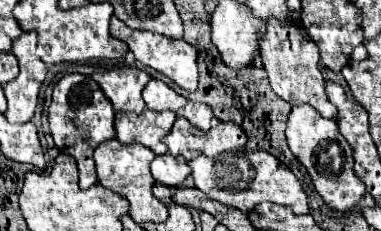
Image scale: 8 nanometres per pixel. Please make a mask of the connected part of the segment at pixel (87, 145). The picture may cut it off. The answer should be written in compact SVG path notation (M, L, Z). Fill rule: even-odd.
M68 74L64 76L52 92L52 102L48 108L48 122L50 122L50 134L54 138L56 148L62 154L70 154L80 172L80 190L88 190L92 184L96 184L96 168L92 160L94 148L104 142L112 140L114 134L114 110L110 102L104 98L100 86L84 74Z

